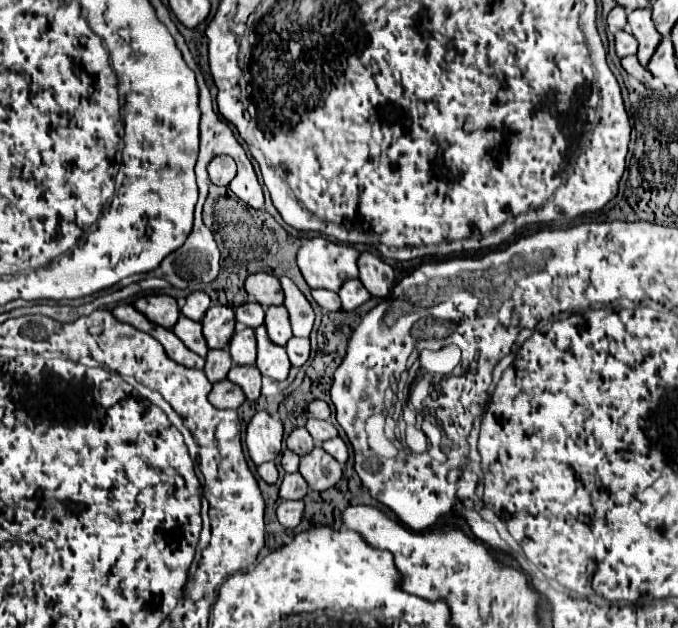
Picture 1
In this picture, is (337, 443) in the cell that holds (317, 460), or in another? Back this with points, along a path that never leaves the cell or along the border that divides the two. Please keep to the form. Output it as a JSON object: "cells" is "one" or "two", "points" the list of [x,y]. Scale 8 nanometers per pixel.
{"cells":"two","points":[[322,443],[322,447],[329,454],[331,454],[331,456],[334,456],[335,460],[338,460],[342,465],[346,466]]}

